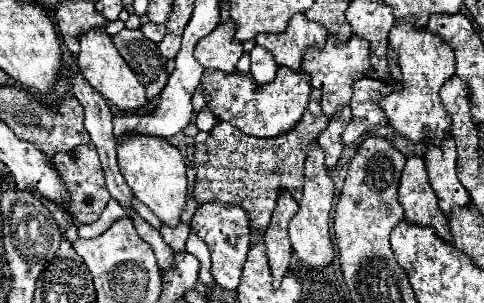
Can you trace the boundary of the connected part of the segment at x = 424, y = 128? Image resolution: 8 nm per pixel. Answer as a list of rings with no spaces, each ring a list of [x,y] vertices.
[[[412,19],[398,21],[390,31],[390,47],[398,53],[398,65],[402,69],[402,89],[390,93],[380,101],[388,123],[406,139],[414,143],[432,143],[440,147],[450,133],[452,121],[440,103],[440,87],[454,77],[454,51],[440,37],[430,31],[418,29]]]

